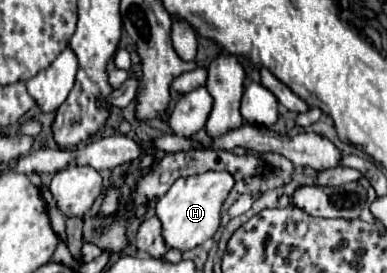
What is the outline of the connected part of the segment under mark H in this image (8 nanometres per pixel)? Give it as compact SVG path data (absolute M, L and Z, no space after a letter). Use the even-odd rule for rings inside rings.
M215 170L179 178L169 188L169 192L157 200L157 206L155 206L157 218L163 224L163 238L165 238L167 246L183 252L183 250L195 248L195 246L203 244L205 240L213 238L213 234L217 232L217 228L221 224L221 206L223 206L227 194L231 192L233 184L235 184L235 180L229 172L215 172Z

